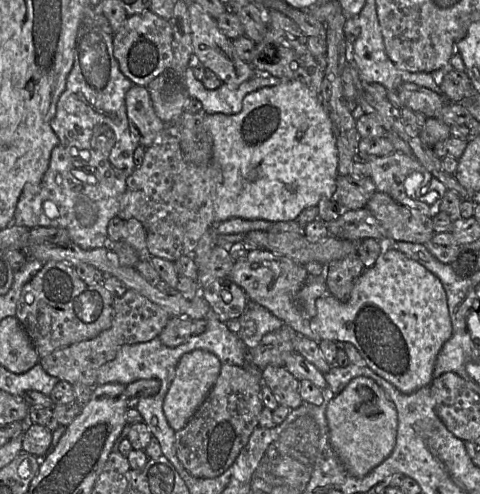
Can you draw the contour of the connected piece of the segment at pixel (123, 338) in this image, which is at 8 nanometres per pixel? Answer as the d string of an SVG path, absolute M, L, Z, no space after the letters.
M133 289L117 294L113 301L111 326L96 337L57 349L39 359L38 364L50 376L70 384L81 383L97 386L96 377L100 367L111 361L124 345L150 341L159 336L165 327L169 314L157 304Z

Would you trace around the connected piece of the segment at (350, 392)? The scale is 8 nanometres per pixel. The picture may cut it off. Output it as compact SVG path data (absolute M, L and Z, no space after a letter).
M358 376L326 403L326 419L332 448L347 472L364 477L381 464L396 443L398 418L394 404L372 379Z

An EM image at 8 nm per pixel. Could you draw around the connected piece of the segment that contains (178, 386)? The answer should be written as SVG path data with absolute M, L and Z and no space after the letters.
M201 349L185 353L180 358L163 401L163 412L172 430L181 430L203 403L219 376L221 365L215 355Z

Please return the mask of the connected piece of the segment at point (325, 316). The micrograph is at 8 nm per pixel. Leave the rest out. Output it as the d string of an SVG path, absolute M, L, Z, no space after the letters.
M393 248L384 249L376 263L364 269L347 301L340 301L327 292L316 300L316 309L316 315L310 319L311 328L318 336L318 340L313 341L353 344L368 368L405 394L431 384L437 356L452 335L447 295L439 278L419 262Z

